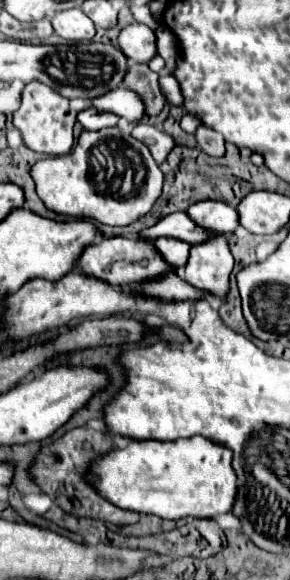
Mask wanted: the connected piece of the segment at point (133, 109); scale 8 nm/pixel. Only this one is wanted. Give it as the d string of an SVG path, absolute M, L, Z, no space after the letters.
M118 87L116 91L98 97L94 105L100 111L110 111L118 117L124 117L130 123L138 123L142 117L146 117L144 101L140 95L136 95L136 91L128 91L128 87Z

